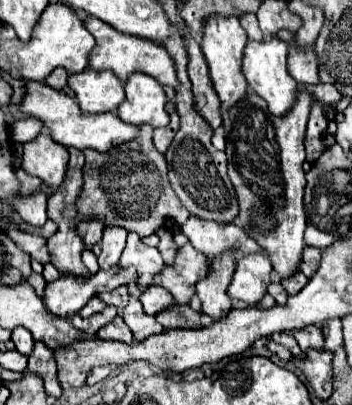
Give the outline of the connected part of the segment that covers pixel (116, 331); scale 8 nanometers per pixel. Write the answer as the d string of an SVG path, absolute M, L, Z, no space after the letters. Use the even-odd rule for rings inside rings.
M116 317L112 323L108 323L106 327L102 327L98 331L98 337L100 339L114 339L114 341L124 341L124 343L132 343L134 337L132 337L132 331L128 329L128 325Z

